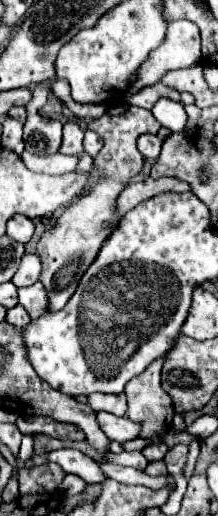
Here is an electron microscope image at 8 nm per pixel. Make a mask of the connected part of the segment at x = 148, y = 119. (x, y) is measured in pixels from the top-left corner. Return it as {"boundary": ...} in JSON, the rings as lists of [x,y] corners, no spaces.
{"boundary":[[[118,104],[118,106],[110,106],[102,118],[92,120],[88,128],[100,134],[104,140],[100,154],[94,158],[94,166],[100,170],[102,178],[94,182],[80,200],[68,206],[58,216],[56,224],[50,230],[46,230],[42,238],[38,240],[38,256],[42,260],[40,282],[44,284],[48,292],[48,302],[50,302],[48,312],[56,312],[66,306],[66,302],[72,298],[76,290],[80,276],[84,274],[84,268],[92,264],[92,260],[96,258],[96,252],[100,250],[104,236],[108,236],[108,228],[112,228],[112,224],[120,220],[112,212],[116,204],[116,196],[126,188],[128,180],[140,172],[142,162],[144,162],[144,156],[136,148],[136,138],[144,132],[156,134],[160,130],[160,124],[152,116],[150,110],[142,110],[142,108],[128,106],[128,104]]]}

